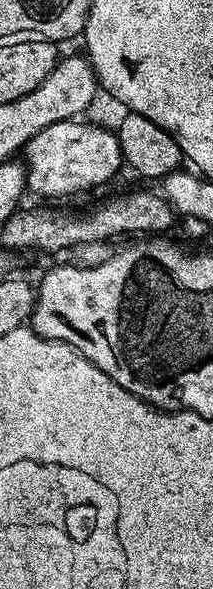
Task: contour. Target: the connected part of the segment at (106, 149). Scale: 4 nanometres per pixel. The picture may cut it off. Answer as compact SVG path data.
M71 120L57 122L32 136L24 147L24 165L26 168L26 184L29 193L39 194L42 198L66 198L69 194L78 194L81 190L94 190L105 182L110 182L118 174L118 169L123 169L124 163L118 135L113 129L105 130L102 126L93 126L86 120Z

